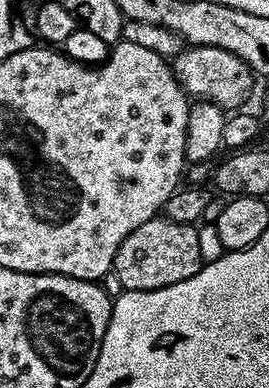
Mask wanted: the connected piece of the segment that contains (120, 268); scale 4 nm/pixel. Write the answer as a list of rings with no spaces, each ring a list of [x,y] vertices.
[[[155,217],[144,221],[140,229],[124,237],[114,258],[112,275],[113,278],[118,278],[119,288],[122,291],[151,291],[152,289],[164,289],[168,285],[176,285],[176,281],[184,281],[192,277],[202,268],[202,265],[198,227],[189,223],[177,223],[165,217]]]

